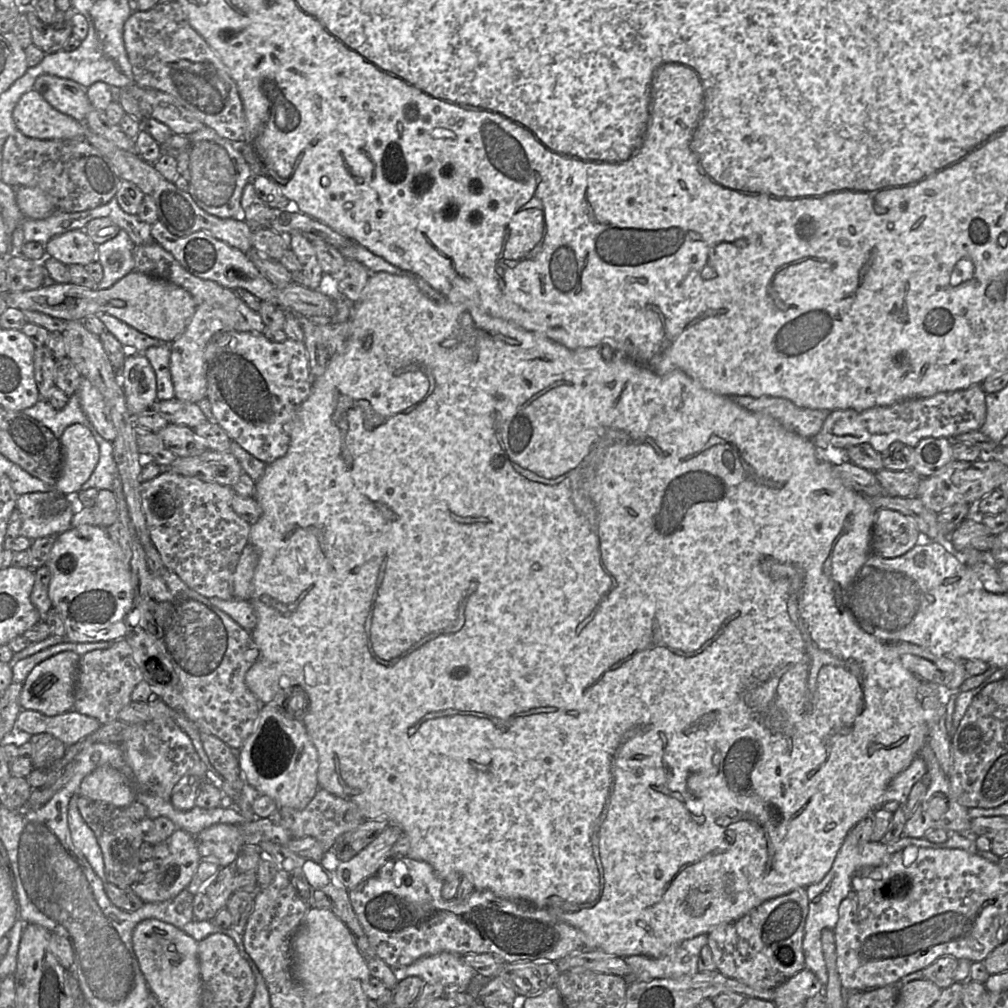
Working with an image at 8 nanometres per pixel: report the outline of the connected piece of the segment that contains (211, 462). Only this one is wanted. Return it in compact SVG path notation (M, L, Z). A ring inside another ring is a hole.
M206 450L193 457L177 457L169 469L184 476L230 487L244 472L239 461L230 451L215 450Z

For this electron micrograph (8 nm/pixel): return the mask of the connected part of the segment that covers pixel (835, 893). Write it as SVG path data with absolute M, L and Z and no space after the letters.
M851 831L846 836L831 869L826 876L819 881L806 887L808 896L808 914L804 926L804 936L802 949L805 958L805 968L812 971L825 988L828 981L828 972L822 951L821 934L823 929L834 930L838 921L838 911L843 900L852 890L852 881L860 869L865 867L875 867L886 863L892 856L908 849L908 848L949 848L961 849L970 854L979 855L992 863L998 863L1000 857L991 851L980 851L977 849L975 840L963 836L957 832L949 832L949 838L944 843L932 843L925 838L912 838L902 836L898 841L892 844L883 844L882 842L858 843L857 839L852 835Z

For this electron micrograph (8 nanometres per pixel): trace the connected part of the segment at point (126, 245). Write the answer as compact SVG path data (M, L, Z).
M122 229L114 238L97 245L96 260L102 266L103 278L94 289L109 288L134 271L134 246L129 235Z

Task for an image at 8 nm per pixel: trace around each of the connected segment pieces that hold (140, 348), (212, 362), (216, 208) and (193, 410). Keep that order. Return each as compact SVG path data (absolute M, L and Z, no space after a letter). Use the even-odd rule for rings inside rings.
M99 313L97 316L106 329L126 348L127 352L143 353L151 346L171 344L150 337L110 314Z
M228 331L225 333L217 333L212 337L206 347L205 361L207 366L206 398L208 398L211 404L212 413L217 421L217 424L224 429L232 441L237 442L248 453L264 463L269 464L283 457L287 453L290 445L289 427L291 422L297 414L300 406L308 398L311 392L312 377L310 374L309 361L304 343L297 342L289 338L283 342L272 342L262 333L257 332Z
M204 128L188 134L186 148L176 157L178 173L187 181L187 192L194 202L205 212L219 218L237 218L242 214L241 198L244 187L253 180L253 173L245 161L236 144L248 144L232 142L220 137L213 129Z
M176 398L171 400L157 399L151 409L157 411L169 423L184 425L192 429L207 421L206 416L197 403Z

